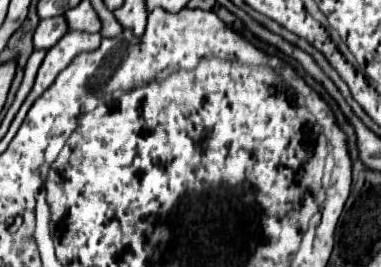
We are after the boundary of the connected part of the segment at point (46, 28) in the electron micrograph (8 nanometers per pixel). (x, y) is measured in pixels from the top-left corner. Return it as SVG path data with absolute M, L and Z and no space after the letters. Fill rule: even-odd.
M63 16L45 18L39 22L35 34L33 34L33 48L35 50L49 50L53 48L61 36L67 34L67 22Z

